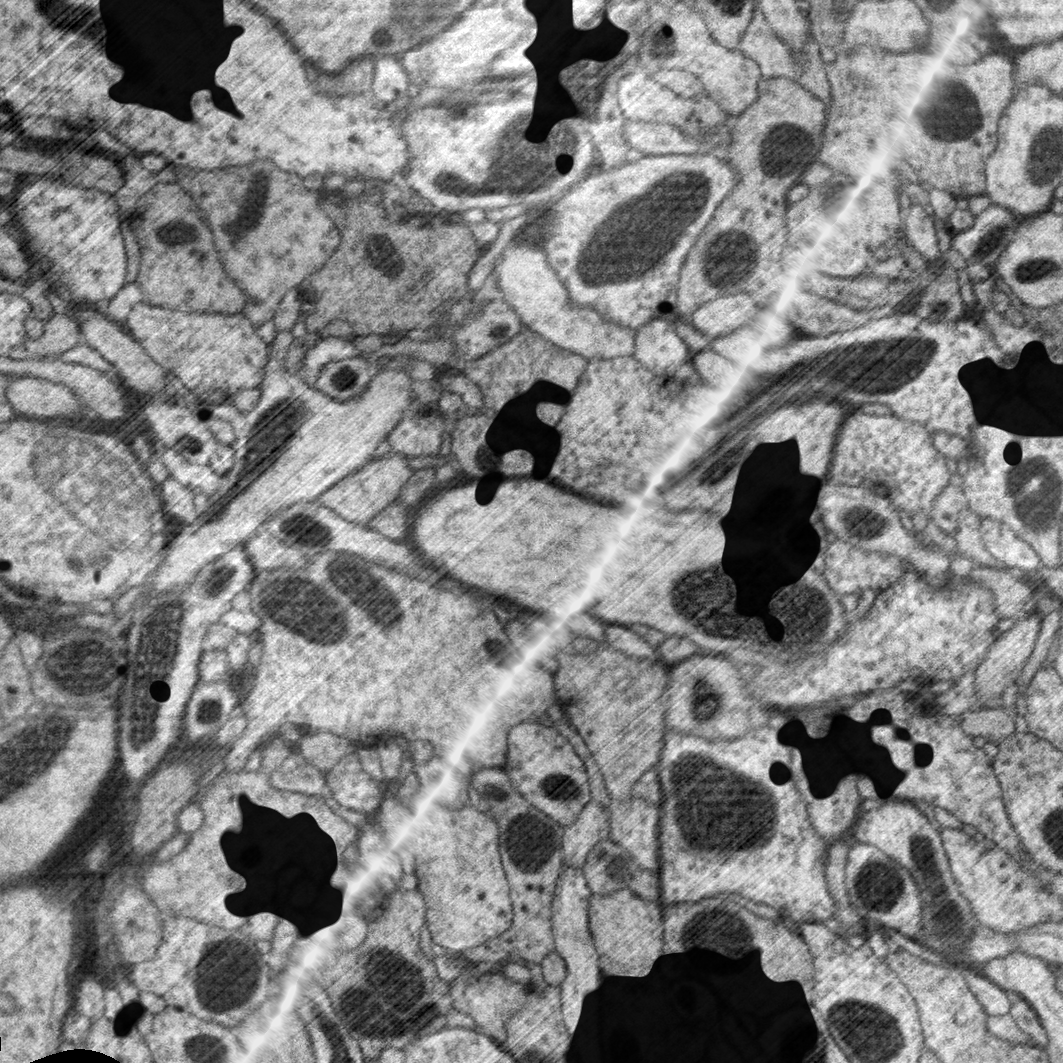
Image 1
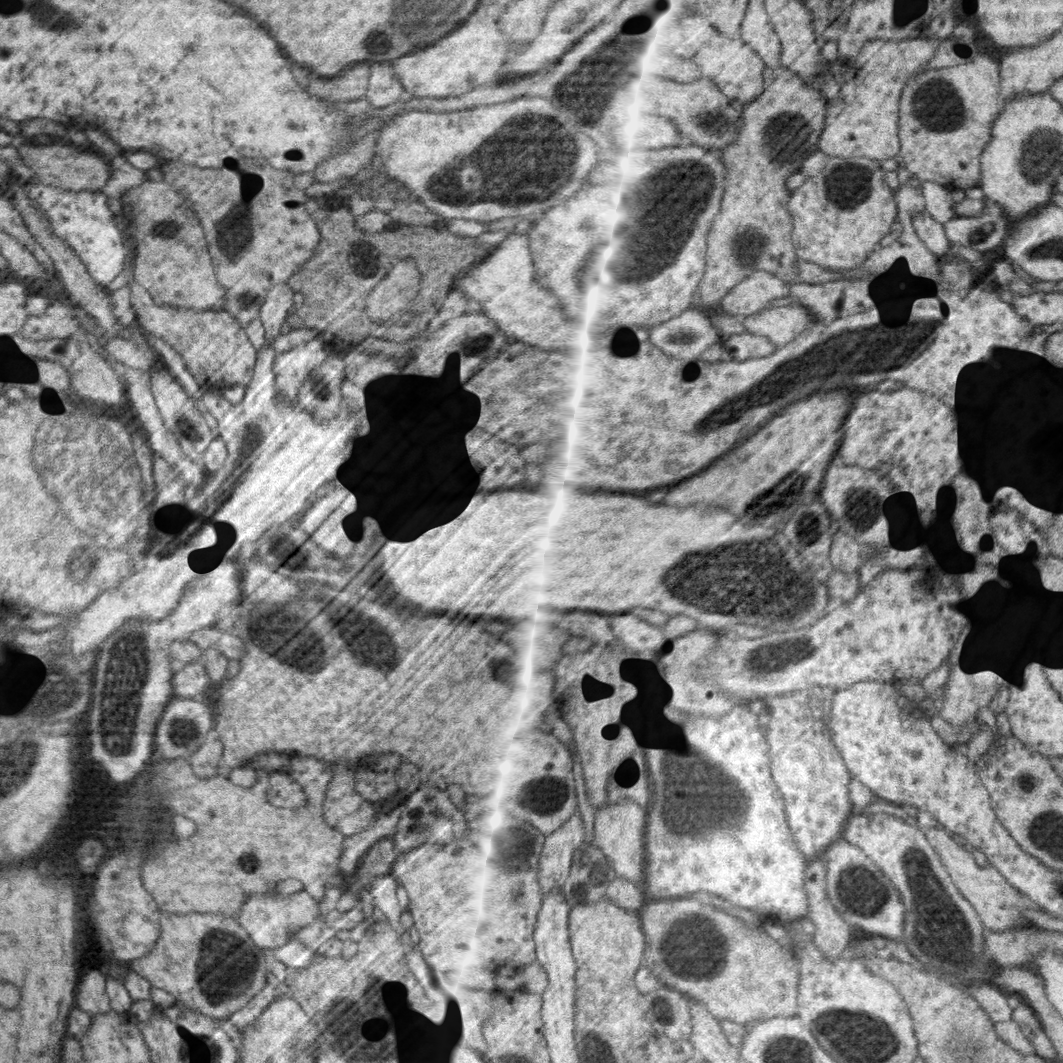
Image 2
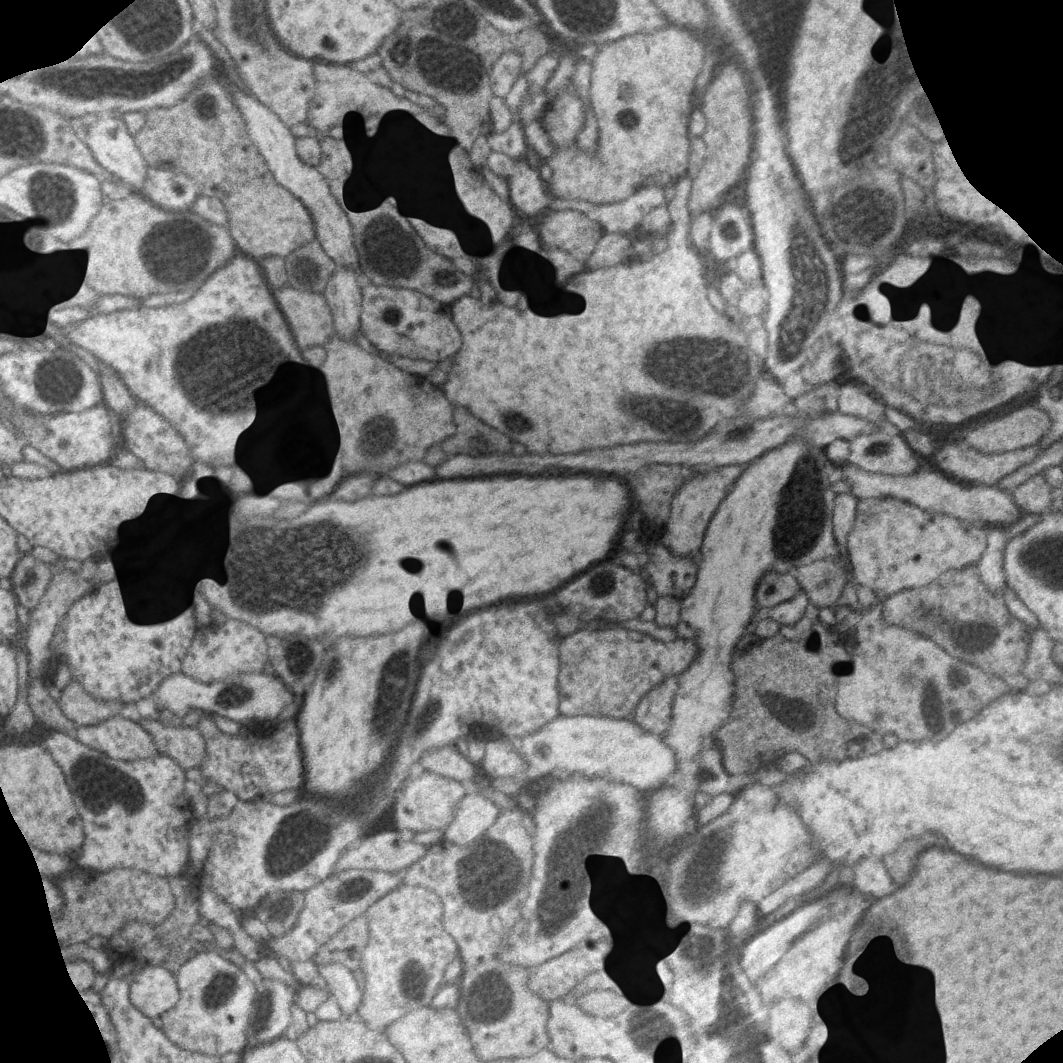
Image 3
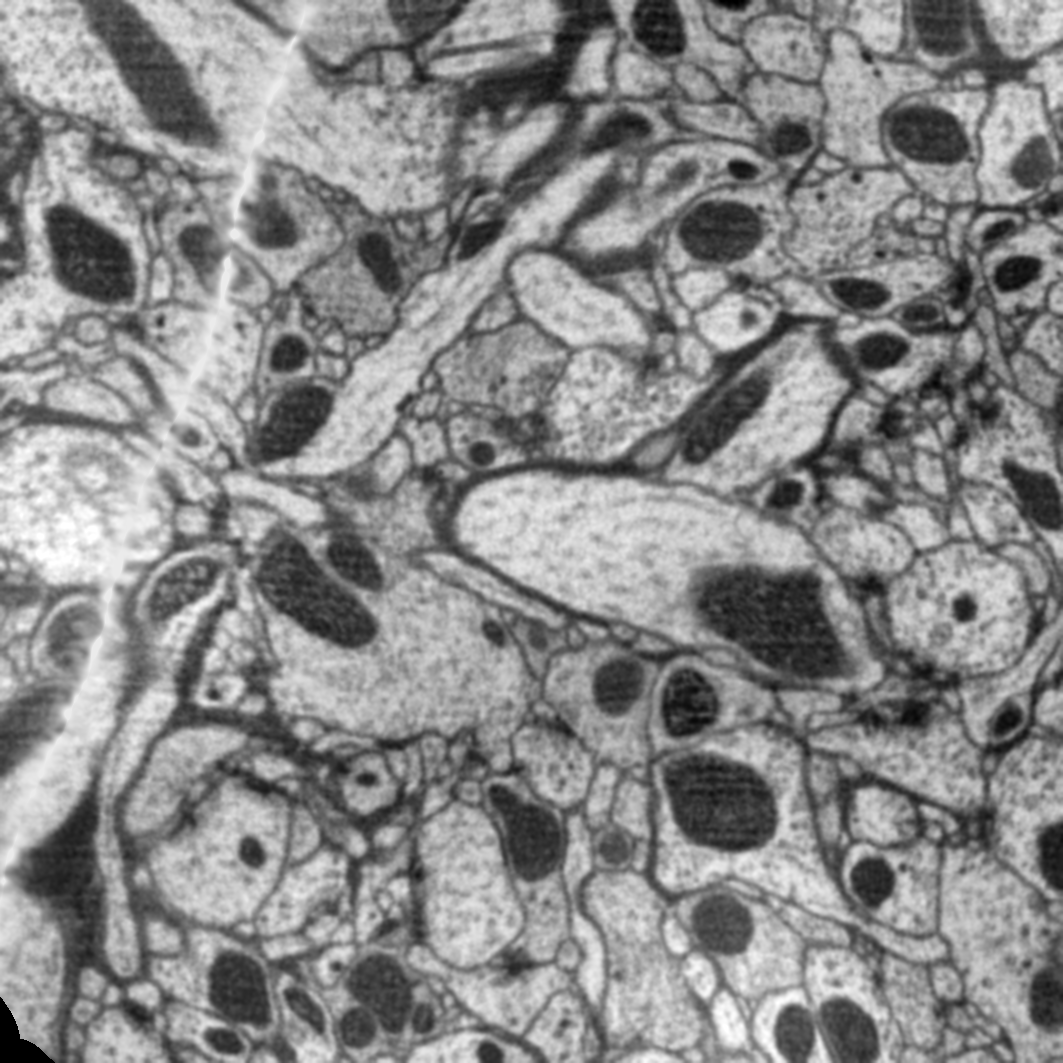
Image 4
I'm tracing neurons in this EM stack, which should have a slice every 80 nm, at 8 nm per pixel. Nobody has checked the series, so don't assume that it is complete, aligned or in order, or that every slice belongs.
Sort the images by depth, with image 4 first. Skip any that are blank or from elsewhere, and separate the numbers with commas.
4, 3, 1, 2

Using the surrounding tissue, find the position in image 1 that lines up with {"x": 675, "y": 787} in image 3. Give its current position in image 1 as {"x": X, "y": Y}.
{"x": 521, "y": 245}

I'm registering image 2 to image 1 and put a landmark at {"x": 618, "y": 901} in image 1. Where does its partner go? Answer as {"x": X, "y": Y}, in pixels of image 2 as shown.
{"x": 594, "y": 906}

